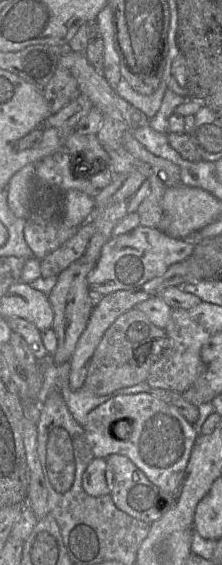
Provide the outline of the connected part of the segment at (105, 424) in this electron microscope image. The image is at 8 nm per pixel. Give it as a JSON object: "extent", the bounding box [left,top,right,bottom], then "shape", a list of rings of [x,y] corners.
{"extent":[84,392,199,495],"shape":[[[147,392],[118,395],[102,403],[89,413],[84,429],[95,457],[127,456],[153,484],[171,495],[184,478],[192,448],[199,436],[196,426],[190,424],[174,406]]]}

